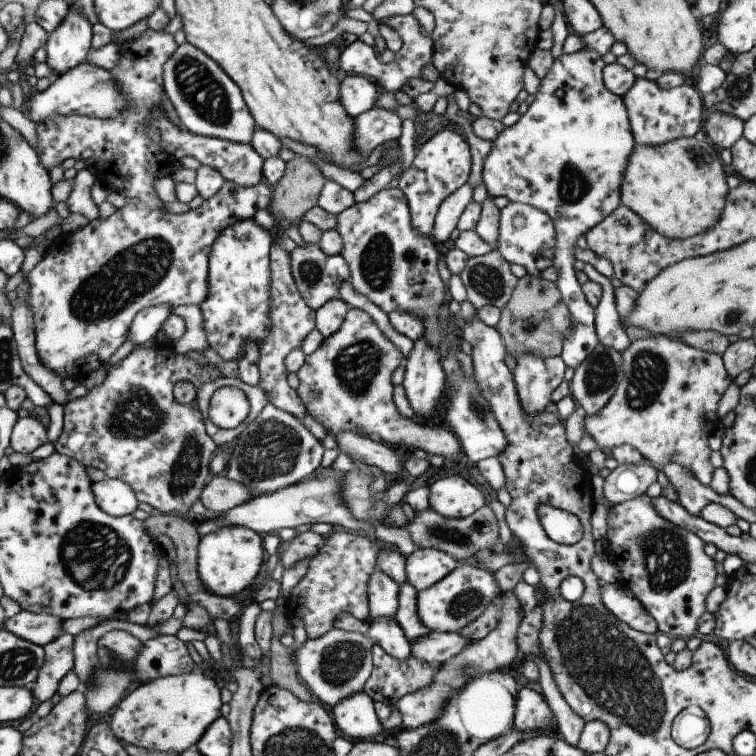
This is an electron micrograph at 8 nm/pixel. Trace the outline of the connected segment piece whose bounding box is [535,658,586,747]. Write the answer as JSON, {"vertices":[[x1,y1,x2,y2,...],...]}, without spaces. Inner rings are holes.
{"vertices":[[543,658,535,661,539,668,539,685,556,719,557,730,563,734,567,744,577,747,582,732,584,731,584,726,586,726,586,720,576,715,568,706,564,697,562,697,562,693,560,693,556,683,551,677,548,662]]}

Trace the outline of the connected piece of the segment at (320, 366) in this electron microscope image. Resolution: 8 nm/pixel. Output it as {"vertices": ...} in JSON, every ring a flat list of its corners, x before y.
{"vertices":[[351,307,340,329,324,339,322,345,313,354,305,356,303,366,296,372,300,379,300,386,296,389,297,394,307,409,307,414,334,437,349,431,362,437,377,434,382,443,392,448,406,446,416,448,421,454,427,456,438,455,443,456,444,459,458,460,461,457,461,445,449,429,442,426,428,426,425,422,419,422,414,418,400,416,393,400,395,386,392,376,403,361,399,349,381,332,373,319,366,312]]}

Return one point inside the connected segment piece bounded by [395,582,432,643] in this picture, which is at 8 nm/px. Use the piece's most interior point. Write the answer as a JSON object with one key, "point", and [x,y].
{"point":[406,616]}

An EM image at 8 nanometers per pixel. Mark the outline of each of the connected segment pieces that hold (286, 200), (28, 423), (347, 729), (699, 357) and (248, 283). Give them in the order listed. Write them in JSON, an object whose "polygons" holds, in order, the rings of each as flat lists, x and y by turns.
{"polygons":[[[295,155,285,164,282,179,273,187,268,210,276,220,284,219,298,226,304,214,317,206,326,178,311,158]],[[18,418,14,424,10,447,17,453,31,454,48,443,47,429,37,418]],[[364,692,343,699,329,711,338,733,351,742,370,740,384,729]],[[650,335,632,341,621,352,621,364,624,378,597,416,585,420,586,434,590,434,607,453,616,446,631,445,645,462,658,471,663,471,663,467,672,462,680,464,690,470,703,486,710,487,715,469,710,461,713,450,709,440,721,424,717,416,717,403,733,382,726,373,722,356,703,352,667,335]],[[253,218,237,221,232,227,226,228,212,244,207,275,207,299,198,305,198,309,201,311,208,347,214,349,223,361,240,361,245,354,245,345,256,343,259,348,260,341,264,341,270,333,272,280,269,253,272,244,272,236,256,224]]]}

